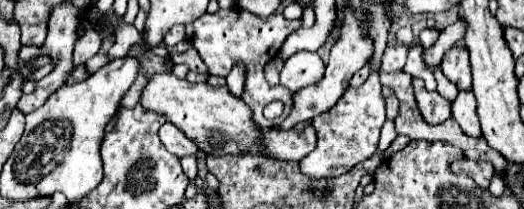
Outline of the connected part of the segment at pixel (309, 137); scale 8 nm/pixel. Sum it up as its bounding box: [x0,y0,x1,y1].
[263,126,317,160]

